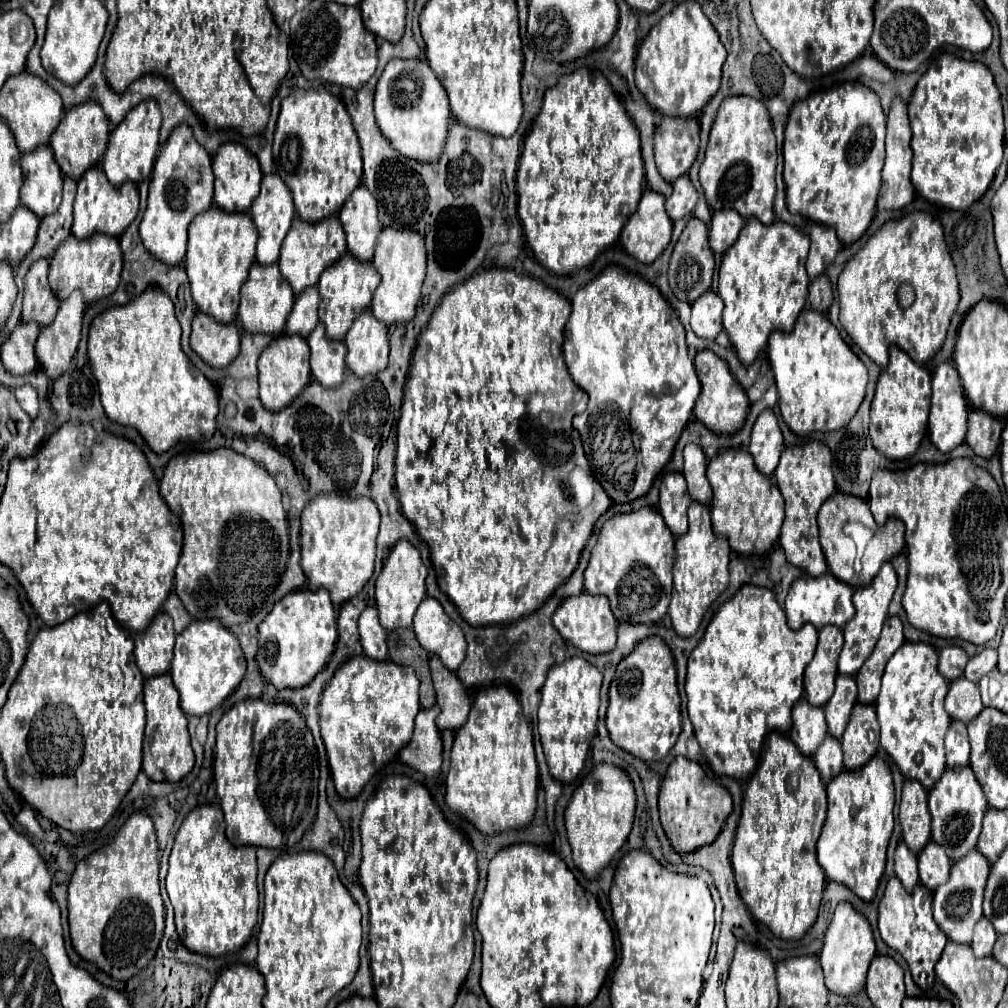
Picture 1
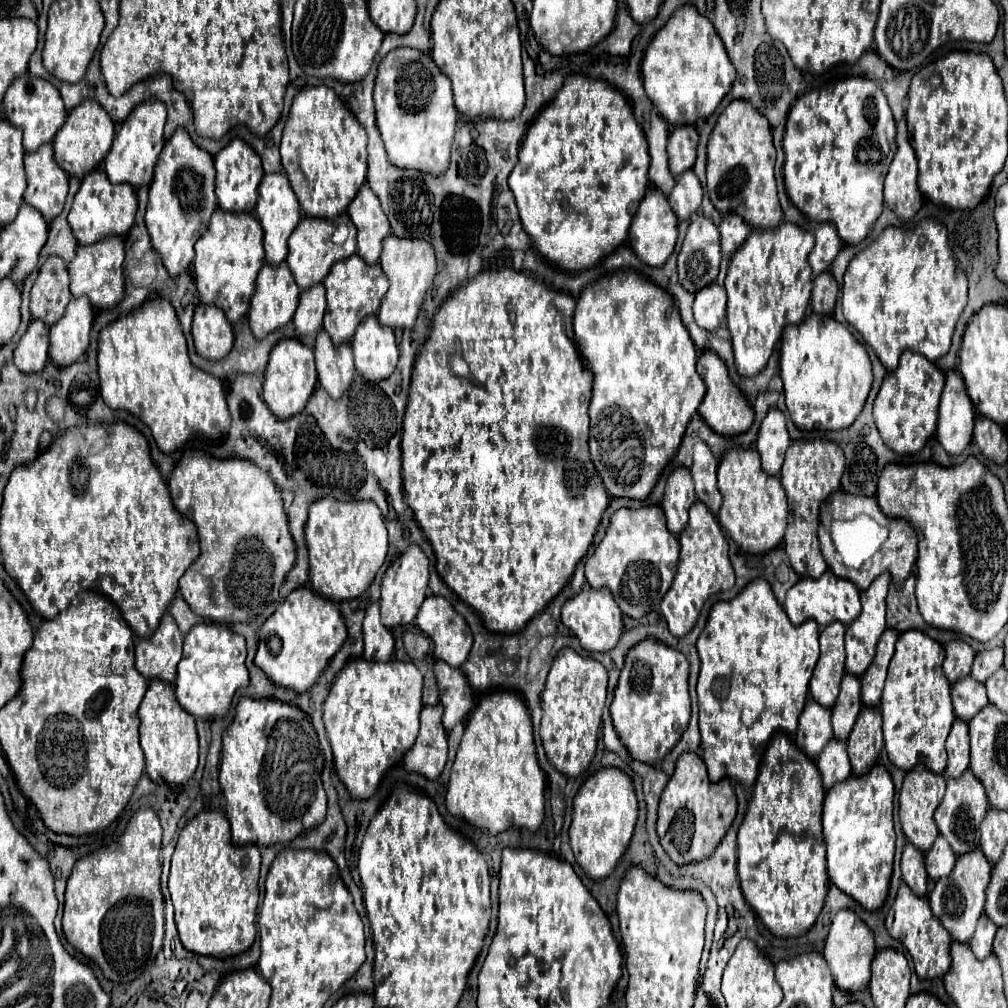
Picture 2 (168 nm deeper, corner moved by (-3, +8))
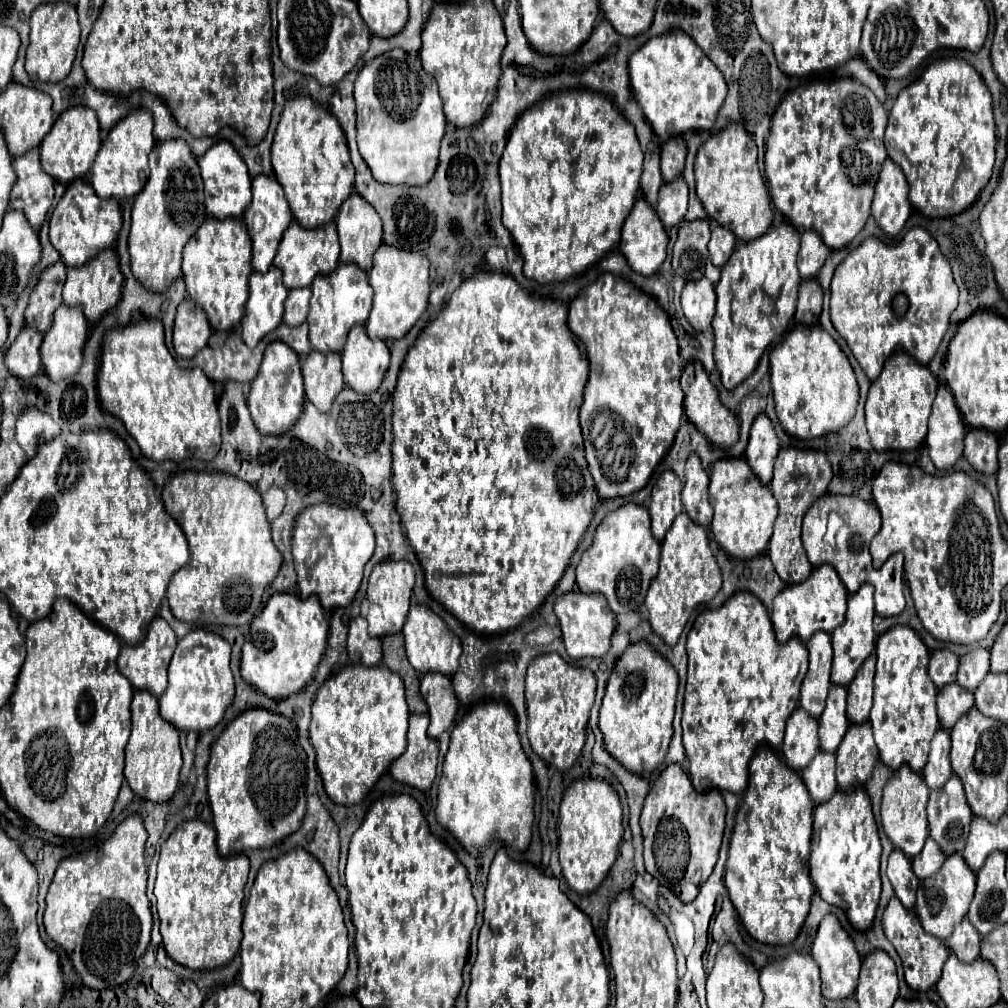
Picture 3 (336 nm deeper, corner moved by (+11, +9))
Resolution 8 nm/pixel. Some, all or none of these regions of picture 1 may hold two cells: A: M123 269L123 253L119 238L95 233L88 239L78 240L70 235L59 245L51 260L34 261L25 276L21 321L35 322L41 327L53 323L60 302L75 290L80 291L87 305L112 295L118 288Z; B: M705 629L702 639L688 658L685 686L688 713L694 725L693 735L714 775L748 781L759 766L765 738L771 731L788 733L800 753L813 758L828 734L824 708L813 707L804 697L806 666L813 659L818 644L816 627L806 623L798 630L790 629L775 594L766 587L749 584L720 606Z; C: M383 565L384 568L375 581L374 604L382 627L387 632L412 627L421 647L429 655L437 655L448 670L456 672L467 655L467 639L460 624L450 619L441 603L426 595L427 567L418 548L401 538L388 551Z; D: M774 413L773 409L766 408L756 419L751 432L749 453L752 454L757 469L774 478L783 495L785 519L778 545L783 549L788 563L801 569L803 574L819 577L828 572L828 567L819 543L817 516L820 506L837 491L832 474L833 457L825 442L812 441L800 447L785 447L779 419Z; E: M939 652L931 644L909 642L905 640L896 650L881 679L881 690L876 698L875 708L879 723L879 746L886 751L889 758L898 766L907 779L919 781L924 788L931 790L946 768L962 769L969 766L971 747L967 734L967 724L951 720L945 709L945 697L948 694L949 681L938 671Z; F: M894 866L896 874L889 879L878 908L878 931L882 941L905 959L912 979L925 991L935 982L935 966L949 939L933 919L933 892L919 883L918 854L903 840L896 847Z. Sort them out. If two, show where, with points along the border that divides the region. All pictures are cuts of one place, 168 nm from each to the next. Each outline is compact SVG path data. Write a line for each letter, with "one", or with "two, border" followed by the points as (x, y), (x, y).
A: two, border (49, 260), (47, 276), (49, 287), (60, 301)
B: two, border (803, 697), (792, 708), (792, 723), (788, 732)
C: two, border (427, 596), (417, 606), (412, 618), (412, 626)
D: two, border (785, 447), (780, 453), (772, 476)
E: two, border (951, 720), (944, 735), (944, 760), (946, 767)
F: two, border (895, 875), (902, 886), (909, 892), (919, 883)

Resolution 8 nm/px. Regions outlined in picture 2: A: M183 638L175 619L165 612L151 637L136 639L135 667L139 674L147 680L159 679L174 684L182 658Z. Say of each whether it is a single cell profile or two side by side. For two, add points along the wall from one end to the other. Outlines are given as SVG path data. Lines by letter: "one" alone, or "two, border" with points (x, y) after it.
A: one

